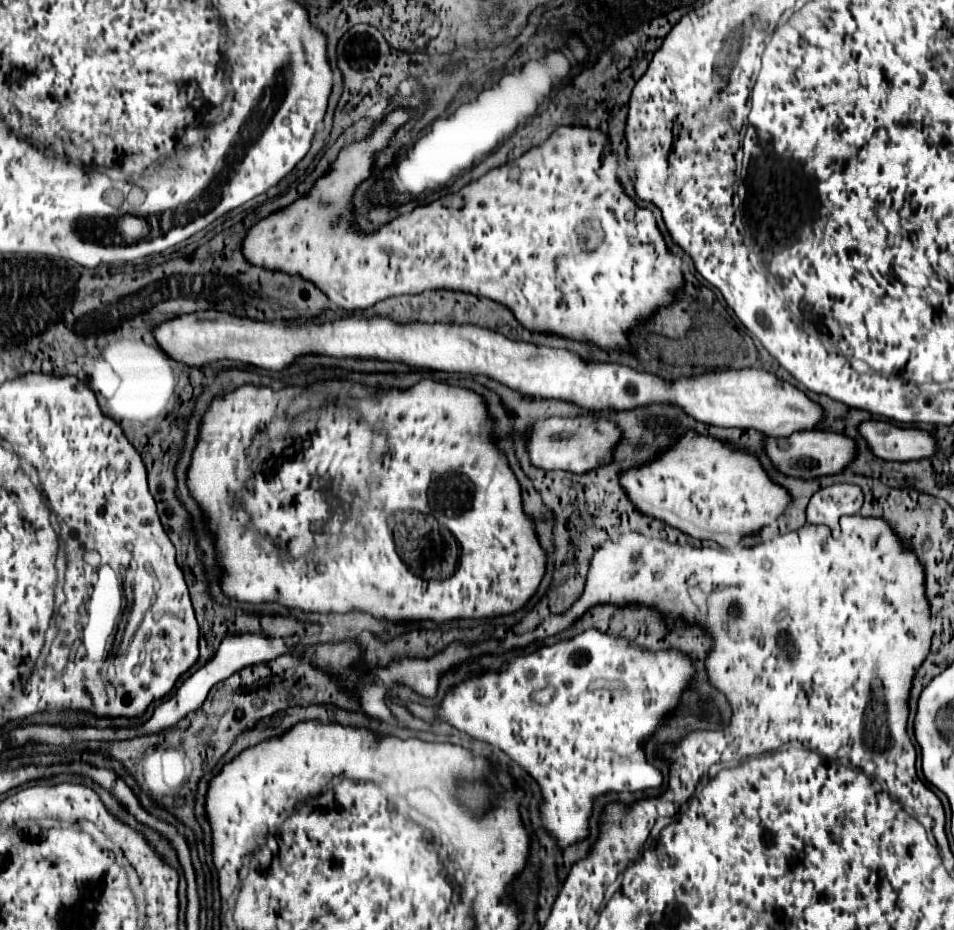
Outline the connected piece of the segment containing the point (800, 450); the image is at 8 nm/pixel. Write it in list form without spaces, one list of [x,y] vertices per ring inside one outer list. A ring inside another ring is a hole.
[[[803,431],[803,433],[793,433],[791,437],[779,437],[779,439],[773,437],[767,439],[765,445],[767,445],[767,455],[781,473],[803,479],[841,473],[845,467],[853,463],[857,455],[857,443],[851,437],[833,431]]]

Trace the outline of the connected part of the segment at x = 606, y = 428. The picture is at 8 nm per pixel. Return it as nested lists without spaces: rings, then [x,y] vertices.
[[[551,417],[547,421],[537,421],[533,425],[533,431],[529,435],[529,455],[535,467],[587,473],[589,469],[607,463],[611,459],[617,441],[619,441],[619,429],[609,421],[591,421],[589,417],[577,417],[577,419]]]

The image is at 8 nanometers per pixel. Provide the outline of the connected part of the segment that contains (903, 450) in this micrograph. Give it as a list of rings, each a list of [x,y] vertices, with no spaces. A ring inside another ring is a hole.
[[[865,421],[859,427],[873,453],[887,461],[929,459],[937,451],[935,437],[921,429],[903,429],[887,421]]]

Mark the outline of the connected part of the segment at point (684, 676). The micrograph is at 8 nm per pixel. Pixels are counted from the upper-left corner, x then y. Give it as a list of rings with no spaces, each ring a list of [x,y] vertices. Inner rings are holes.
[[[587,629],[585,633],[577,635],[575,639],[571,641],[559,641],[559,643],[553,643],[553,645],[545,645],[541,647],[539,651],[535,651],[533,655],[523,655],[523,657],[515,657],[513,661],[509,661],[501,671],[497,673],[485,673],[481,677],[475,677],[471,681],[463,681],[459,683],[441,703],[439,709],[431,709],[431,707],[423,707],[423,705],[415,705],[415,703],[407,703],[407,707],[413,711],[415,717],[427,721],[427,723],[435,723],[435,721],[447,721],[451,723],[453,727],[457,727],[459,731],[465,731],[465,733],[471,733],[473,737],[479,737],[483,741],[489,741],[497,747],[501,747],[503,751],[507,751],[507,755],[517,761],[525,771],[529,771],[531,777],[535,777],[535,781],[541,785],[543,789],[543,797],[545,797],[545,803],[541,807],[543,811],[543,825],[551,831],[551,835],[557,837],[559,845],[561,847],[567,847],[579,839],[585,839],[587,837],[587,821],[591,817],[591,799],[597,797],[597,795],[603,795],[607,791],[643,791],[643,789],[649,789],[653,787],[653,783],[661,783],[661,773],[647,763],[647,757],[641,749],[641,737],[649,737],[653,731],[656,731],[658,726],[662,722],[668,713],[672,712],[676,706],[681,702],[681,693],[683,689],[687,687],[689,679],[693,675],[693,665],[689,661],[687,655],[679,653],[679,651],[645,651],[645,649],[639,649],[637,645],[633,643],[627,643],[623,639],[611,639],[609,635],[605,633],[599,633],[595,629]],[[541,691],[547,691],[547,703],[539,701],[537,695]]]

